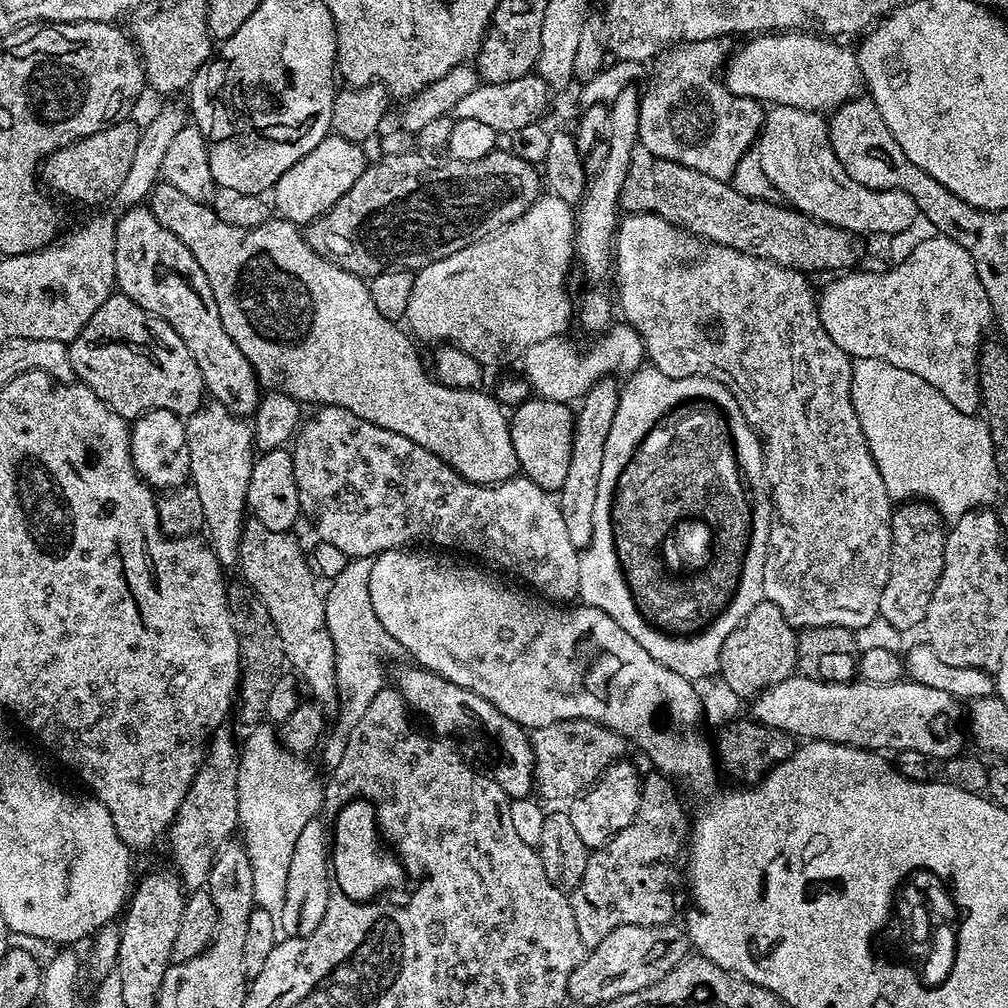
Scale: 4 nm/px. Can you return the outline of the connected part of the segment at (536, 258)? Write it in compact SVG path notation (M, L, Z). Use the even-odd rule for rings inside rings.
M551 194L541 195L540 199L532 203L530 210L526 210L526 214L514 218L514 222L504 224L497 232L490 233L486 238L482 238L446 258L438 258L438 262L430 262L415 273L416 281L414 282L414 290L410 290L410 306L406 317L407 331L417 341L440 340L436 342L452 344L456 348L462 349L466 354L470 354L470 358L474 358L488 370L498 367L499 364L508 364L511 360L519 361L524 352L530 350L530 346L535 346L537 342L546 342L546 338L551 336L564 336L567 333L568 319L571 316L573 319L574 316L574 304L573 301L572 304L568 301L568 292L564 289L564 283L568 280L568 267L574 264L575 247L576 218L573 205L567 204L562 198Z

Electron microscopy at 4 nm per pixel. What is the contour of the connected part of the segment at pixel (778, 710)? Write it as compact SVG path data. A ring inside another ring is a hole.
M793 674L787 676L782 682L772 684L764 689L751 701L752 712L751 719L757 724L764 724L768 728L774 729L775 732L786 732L793 738L807 738L808 740L829 740L835 744L850 744L854 748L866 748L869 750L888 750L884 748L892 748L893 753L901 752L902 750L918 750L918 754L926 754L931 756L933 761L943 762L949 760L952 756L961 755L965 751L964 736L966 740L966 732L962 727L962 704L959 699L952 697L943 690L936 690L930 686L920 685L918 682L909 678L901 678L895 680L893 684L871 684L865 680L856 678L847 684L842 682L834 682L833 680L815 680L803 674Z

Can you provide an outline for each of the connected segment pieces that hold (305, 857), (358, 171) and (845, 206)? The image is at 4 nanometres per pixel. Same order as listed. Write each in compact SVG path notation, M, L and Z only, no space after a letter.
M317 818L306 822L306 826L302 828L302 834L298 834L298 842L294 844L294 855L290 858L290 875L286 878L286 903L282 906L282 914L278 917L278 928L285 937L290 936L309 936L318 930L318 926L322 926L322 918L326 918L326 908L334 891L334 880L330 875L330 864L328 868L328 832L324 829L323 819Z
M335 134L322 138L322 142L318 142L310 154L306 154L306 158L294 162L294 166L290 166L290 170L278 178L276 187L270 192L275 211L277 208L280 211L277 213L283 219L297 226L307 226L326 214L326 210L330 210L330 206L334 206L334 202L338 202L338 198L342 198L342 194L346 194L350 186L358 182L358 178L362 178L366 159L364 160L364 152L360 148L363 147L357 141Z
M777 104L769 107L764 113L764 127L760 129L758 143L754 151L760 157L760 165L771 182L773 189L785 196L787 203L798 212L804 212L813 220L821 220L823 224L838 226L853 234L860 232L881 232L884 238L895 235L914 221L918 215L914 198L910 194L902 194L902 190L874 190L854 182L834 154L828 137L828 123L818 112L806 112L792 106Z

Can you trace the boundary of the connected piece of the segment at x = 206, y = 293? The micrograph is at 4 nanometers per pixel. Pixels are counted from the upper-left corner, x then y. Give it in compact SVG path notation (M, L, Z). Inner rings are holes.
M128 206L123 209L124 213L119 213L116 222L116 241L114 242L114 274L116 275L116 288L119 295L130 298L142 310L162 318L186 342L194 362L198 362L198 370L202 370L204 387L207 395L215 403L226 406L233 416L248 418L255 413L262 397L262 385L254 374L254 366L246 359L246 354L238 350L234 338L226 334L226 326L218 314L218 302L214 302L214 290L210 290L210 278L206 278L206 273L202 271L202 266L198 266L198 258L158 218L154 218L151 207L148 206Z

